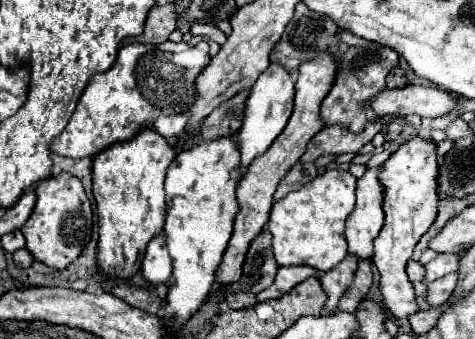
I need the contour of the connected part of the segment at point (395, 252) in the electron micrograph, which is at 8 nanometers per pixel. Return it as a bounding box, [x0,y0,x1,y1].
[374,137,438,319]

